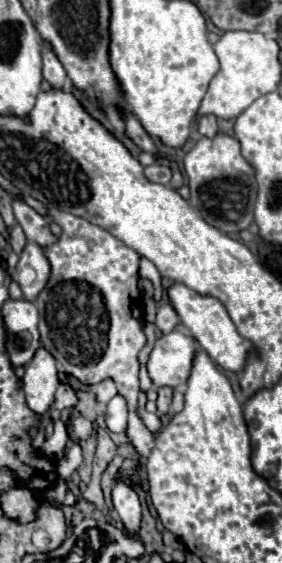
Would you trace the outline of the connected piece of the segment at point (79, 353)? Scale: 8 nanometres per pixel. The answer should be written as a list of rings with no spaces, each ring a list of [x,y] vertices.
[[[48,209],[50,221],[58,223],[62,235],[56,243],[44,247],[44,255],[52,265],[50,279],[36,299],[40,313],[40,341],[44,349],[58,361],[66,375],[76,377],[80,383],[96,385],[112,379],[118,393],[128,403],[126,435],[136,451],[140,471],[154,447],[154,433],[144,425],[138,415],[138,353],[146,345],[142,331],[142,301],[138,291],[138,253],[112,237],[102,227],[88,223],[82,217]]]

